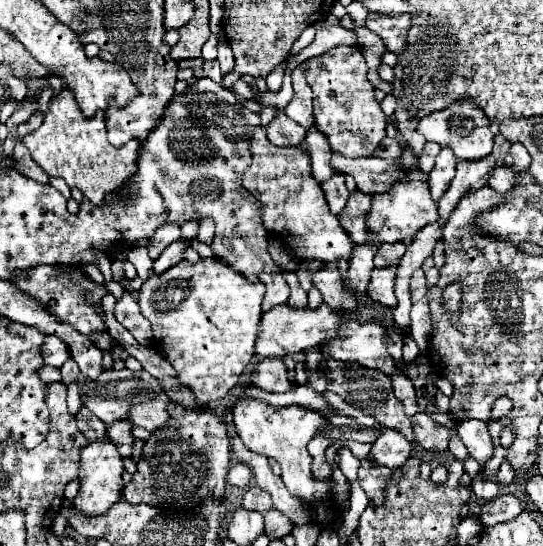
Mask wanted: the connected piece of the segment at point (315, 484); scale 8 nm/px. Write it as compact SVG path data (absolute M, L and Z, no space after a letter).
M240 399L234 405L234 425L236 425L236 431L242 439L242 443L250 451L266 455L280 463L282 479L284 479L284 485L290 491L290 495L294 495L296 499L302 499L308 505L324 501L334 511L334 499L332 499L334 481L332 479L320 481L320 479L312 477L312 457L306 447L308 441L316 433L320 433L328 427L328 419L324 415L320 415L312 409L306 409L306 407L298 407L298 405L274 407L264 401L258 401L258 399Z

